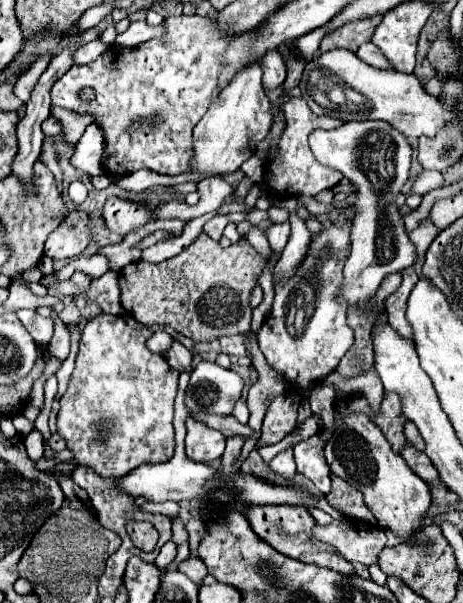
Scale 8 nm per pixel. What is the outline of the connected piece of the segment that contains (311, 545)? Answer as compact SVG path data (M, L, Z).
M253 506L253 508L245 510L245 516L251 520L251 526L257 532L257 536L261 536L277 552L281 552L289 558L295 558L303 564L315 564L315 566L323 566L323 568L341 572L343 576L355 576L355 568L351 562L347 562L343 556L339 556L339 552L335 548L331 548L331 544L325 544L319 538L315 538L313 528L317 522L305 506Z

